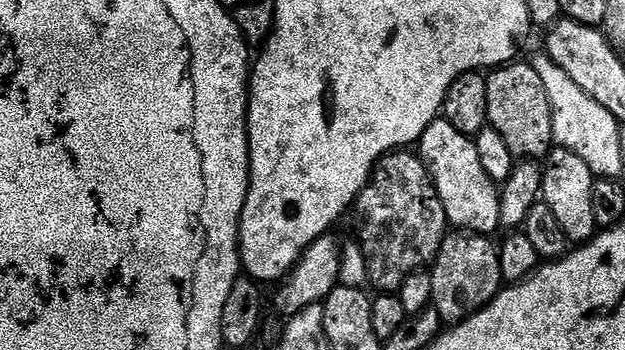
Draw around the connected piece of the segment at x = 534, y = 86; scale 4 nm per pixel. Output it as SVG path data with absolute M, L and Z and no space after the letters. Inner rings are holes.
M523 61L508 62L506 66L492 69L487 74L487 121L497 132L501 132L501 136L505 136L505 144L509 144L509 152L513 152L515 159L543 160L551 153L555 142L553 108L534 65Z

